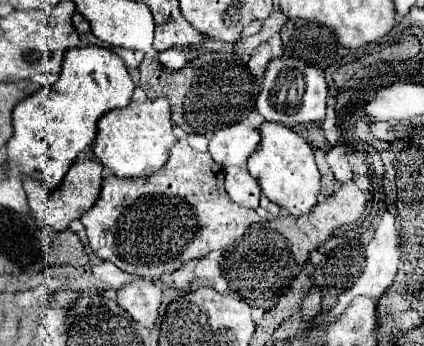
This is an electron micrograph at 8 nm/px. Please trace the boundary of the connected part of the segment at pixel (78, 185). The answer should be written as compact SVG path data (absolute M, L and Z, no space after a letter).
M90 158L76 160L76 164L72 164L72 168L64 176L62 184L54 192L44 192L42 184L36 184L36 180L24 180L24 190L26 190L26 196L28 196L30 212L38 220L46 222L50 228L54 228L58 232L66 230L72 220L80 218L98 200L100 186L102 186L102 170L104 170L104 166L98 160L90 160Z

